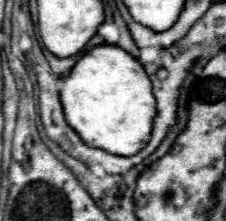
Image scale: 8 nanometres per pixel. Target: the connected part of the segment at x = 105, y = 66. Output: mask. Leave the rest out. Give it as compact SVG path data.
M97 45L83 53L63 79L59 99L69 127L89 147L113 155L135 155L151 139L155 97L141 63L117 45Z

